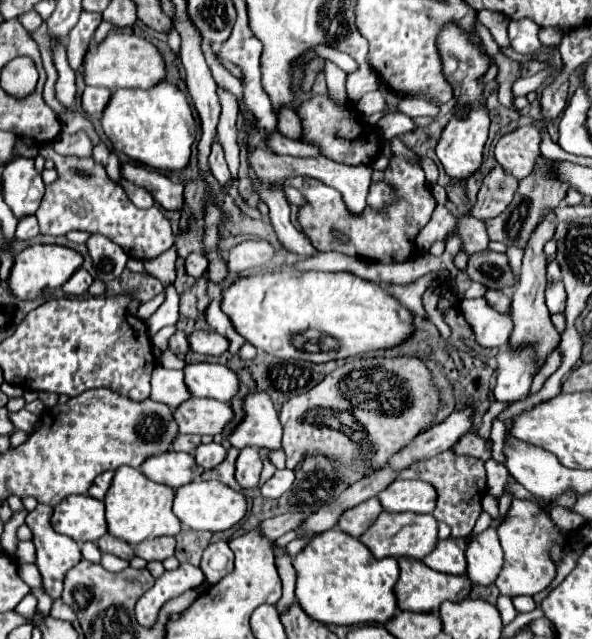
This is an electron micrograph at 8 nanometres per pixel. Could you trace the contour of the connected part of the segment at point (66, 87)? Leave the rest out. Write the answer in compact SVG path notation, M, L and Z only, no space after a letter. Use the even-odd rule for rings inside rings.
M62 44L54 48L54 66L58 70L58 80L54 84L54 96L56 100L63 103L67 110L71 110L76 98L76 74L66 62L66 52Z

